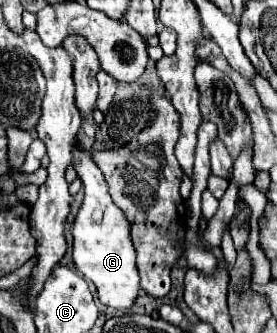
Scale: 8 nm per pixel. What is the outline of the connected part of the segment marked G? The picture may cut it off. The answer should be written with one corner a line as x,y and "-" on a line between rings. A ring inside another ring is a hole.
78,149
74,169
78,171
78,177
84,185
84,203
72,225
76,269
96,285
100,303
120,311
130,309
140,295
140,275
136,267
136,249
132,245
128,219
114,205
101,171
88,155
82,155
-
100,181
104,181
104,185
100,185

